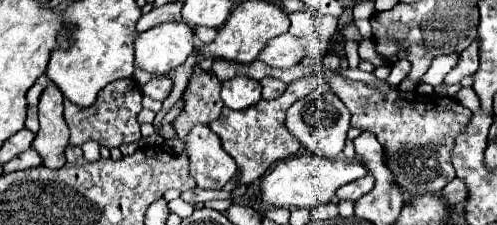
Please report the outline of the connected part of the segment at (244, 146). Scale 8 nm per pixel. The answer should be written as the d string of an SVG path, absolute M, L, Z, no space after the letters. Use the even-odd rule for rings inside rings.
M309 74L307 78L299 78L287 86L283 96L277 100L261 100L251 108L245 110L229 110L227 106L221 110L221 116L209 124L209 128L221 138L223 150L237 162L237 174L233 180L237 186L249 186L251 182L259 180L265 176L265 172L277 162L277 160L287 160L295 156L301 148L297 138L293 138L285 130L285 110L299 98L305 98L313 90L329 90L327 82L323 82L317 74Z

